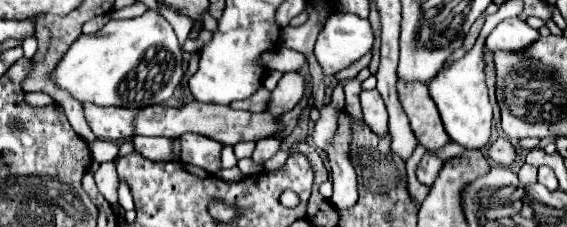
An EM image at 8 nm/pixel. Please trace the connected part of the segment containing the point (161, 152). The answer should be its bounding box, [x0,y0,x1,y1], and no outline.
[133,136,177,162]

